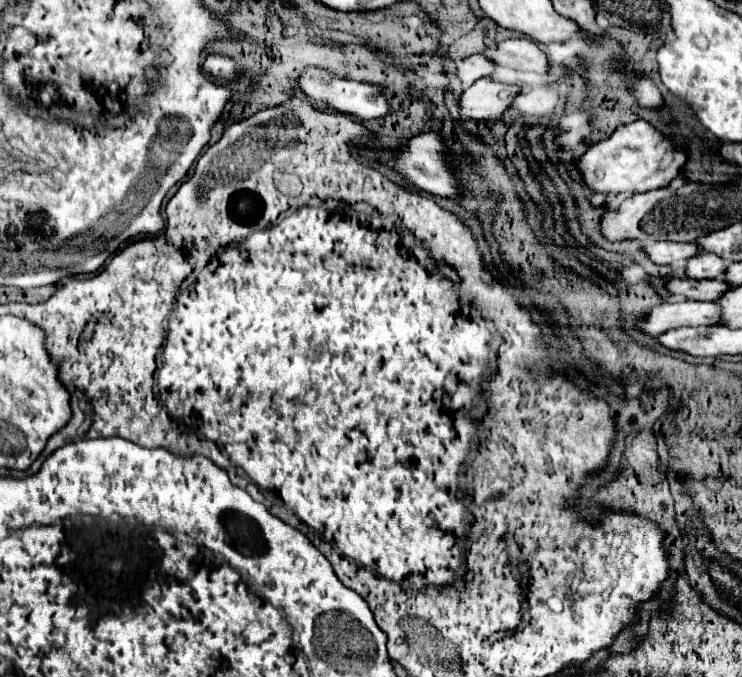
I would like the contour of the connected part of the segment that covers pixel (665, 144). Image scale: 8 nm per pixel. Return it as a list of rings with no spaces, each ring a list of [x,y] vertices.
[[[637,120],[633,124],[627,126],[619,126],[611,138],[601,140],[593,146],[587,148],[585,154],[579,156],[581,158],[581,170],[585,170],[585,182],[589,182],[589,190],[597,190],[597,194],[641,194],[641,192],[649,192],[655,188],[663,188],[669,180],[673,180],[677,176],[677,170],[681,170],[687,154],[683,148],[675,148],[655,126],[647,124],[645,120]]]

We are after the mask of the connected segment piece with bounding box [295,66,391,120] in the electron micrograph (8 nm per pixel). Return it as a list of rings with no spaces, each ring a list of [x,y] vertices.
[[[307,66],[297,78],[295,78],[297,88],[311,98],[317,104],[323,104],[331,110],[337,110],[341,114],[351,114],[357,116],[361,120],[371,120],[371,118],[379,118],[383,114],[387,114],[391,108],[385,102],[381,90],[377,86],[371,84],[361,84],[361,82],[353,82],[353,80],[345,80],[345,78],[337,78],[331,70],[327,68],[319,68],[319,66]]]

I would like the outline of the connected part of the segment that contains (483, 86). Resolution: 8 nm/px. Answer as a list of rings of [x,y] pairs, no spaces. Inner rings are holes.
[[[481,78],[473,82],[457,100],[459,114],[463,118],[473,120],[497,120],[509,108],[513,98],[517,96],[519,86],[493,82],[489,78]]]

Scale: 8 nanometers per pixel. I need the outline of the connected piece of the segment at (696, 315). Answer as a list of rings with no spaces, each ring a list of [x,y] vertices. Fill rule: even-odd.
[[[677,302],[659,304],[649,310],[649,314],[637,324],[647,336],[657,336],[671,328],[681,326],[713,326],[719,324],[719,306],[715,302]]]

